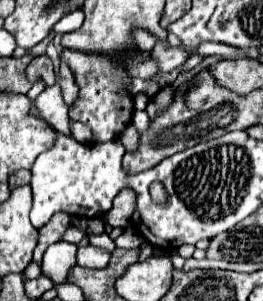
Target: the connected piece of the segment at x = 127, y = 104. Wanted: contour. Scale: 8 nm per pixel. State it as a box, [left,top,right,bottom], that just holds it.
[61,49,133,141]

